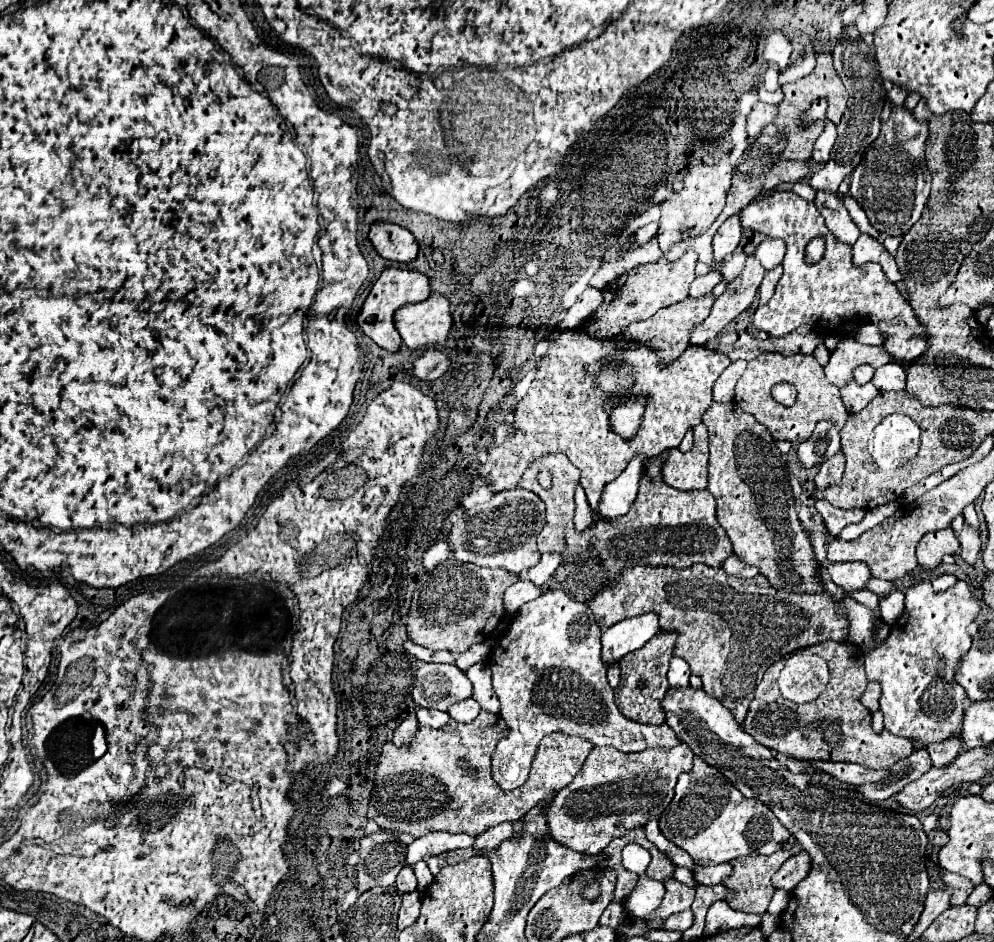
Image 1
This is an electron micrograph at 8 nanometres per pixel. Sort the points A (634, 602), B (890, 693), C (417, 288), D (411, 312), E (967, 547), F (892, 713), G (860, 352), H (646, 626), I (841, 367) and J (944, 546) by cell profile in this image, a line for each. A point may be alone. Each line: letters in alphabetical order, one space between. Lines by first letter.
A
B F
C
D
E
G I
H
J

